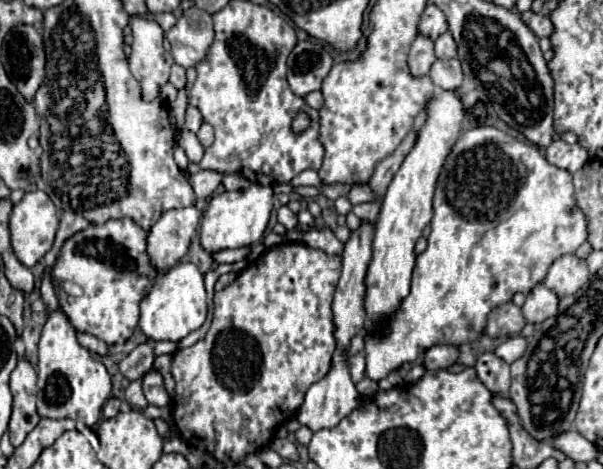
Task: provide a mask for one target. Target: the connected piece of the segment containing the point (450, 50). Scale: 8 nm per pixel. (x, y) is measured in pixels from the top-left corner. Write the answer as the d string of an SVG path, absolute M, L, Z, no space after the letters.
M448 31L434 41L434 49L436 49L438 59L454 59L458 55L456 43L454 43L454 39L452 39L452 35Z

